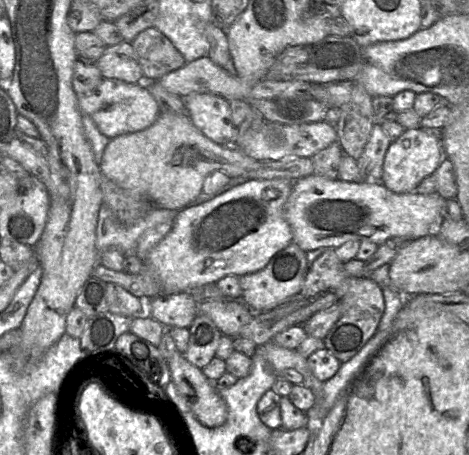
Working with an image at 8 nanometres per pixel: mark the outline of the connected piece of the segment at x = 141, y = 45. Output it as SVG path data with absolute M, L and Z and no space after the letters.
M154 27L139 33L131 45L142 69L144 82L158 81L186 64L169 39Z

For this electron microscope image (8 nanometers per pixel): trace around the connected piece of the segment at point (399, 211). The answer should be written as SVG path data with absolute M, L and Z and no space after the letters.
M311 175L293 183L284 212L292 230L293 243L303 251L309 252L318 248L336 249L350 240L369 241L381 245L395 237L416 240L427 235L438 234L439 227L446 216L446 201L437 192L426 195L416 192L395 193L381 182L354 183Z

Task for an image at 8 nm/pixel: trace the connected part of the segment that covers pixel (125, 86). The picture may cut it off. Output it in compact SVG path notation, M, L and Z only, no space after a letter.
M103 79L96 90L78 98L83 115L89 116L96 127L108 139L142 131L157 120L160 110L144 84L129 84L117 79Z

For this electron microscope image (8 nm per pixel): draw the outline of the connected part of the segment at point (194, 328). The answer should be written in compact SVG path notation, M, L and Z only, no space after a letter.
M202 314L196 316L188 330L188 347L182 355L192 365L202 370L216 357L216 350L223 334L209 317Z

